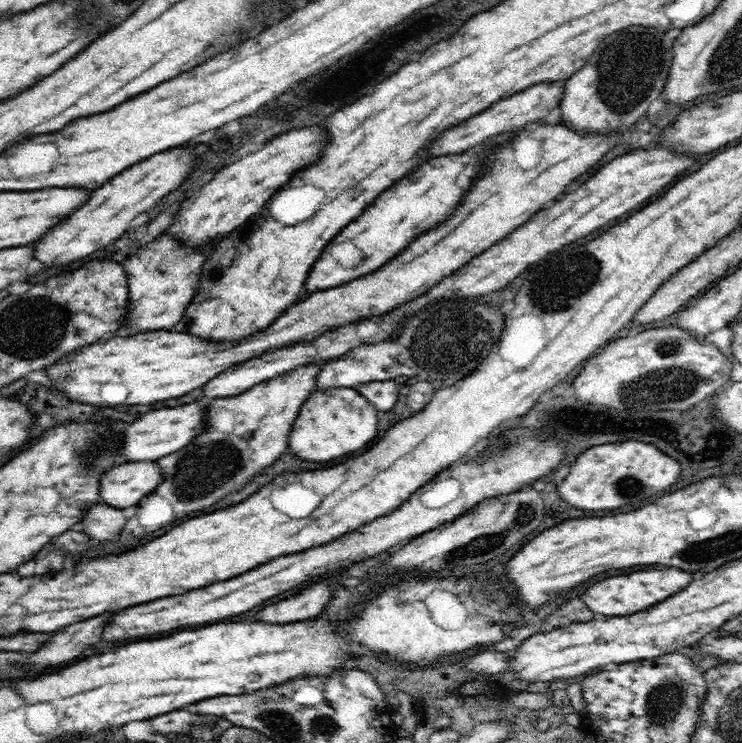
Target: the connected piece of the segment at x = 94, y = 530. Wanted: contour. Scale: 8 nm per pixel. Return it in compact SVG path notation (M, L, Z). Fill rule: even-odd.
M96 502L88 506L88 514L84 516L84 522L86 522L86 534L98 540L110 540L112 536L124 530L128 520L124 518L122 510Z

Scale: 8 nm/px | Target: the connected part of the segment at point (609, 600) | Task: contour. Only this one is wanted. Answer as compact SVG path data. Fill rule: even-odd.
M666 568L666 570L648 570L648 572L634 572L630 576L612 576L608 580L602 580L587 588L579 595L579 599L587 604L598 617L620 617L640 612L644 608L650 608L658 602L664 602L672 594L684 590L692 582L692 574L678 570L678 568Z

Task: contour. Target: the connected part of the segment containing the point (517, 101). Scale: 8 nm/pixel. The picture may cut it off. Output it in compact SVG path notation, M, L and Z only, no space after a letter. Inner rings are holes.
M552 81L541 82L534 86L529 86L527 89L522 90L520 94L514 94L512 98L506 98L502 102L492 104L488 110L476 114L476 118L470 118L468 122L464 122L462 126L454 126L452 130L448 130L446 134L440 134L440 140L436 140L430 146L430 154L434 156L442 156L442 154L460 154L466 152L470 148L474 148L476 144L494 138L502 132L516 132L522 126L542 119L554 108L558 108L563 98L563 88L558 84L553 84Z

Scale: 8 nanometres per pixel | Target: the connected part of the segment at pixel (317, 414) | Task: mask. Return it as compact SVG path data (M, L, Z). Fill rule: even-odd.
M315 388L312 391L312 396L304 402L289 434L288 444L298 458L324 462L324 460L348 456L352 452L366 448L368 442L376 438L376 430L378 430L376 408L356 392L358 390L354 388L348 390L335 388L329 391ZM328 392L334 392L334 396L330 396ZM344 392L348 392L348 400Z

